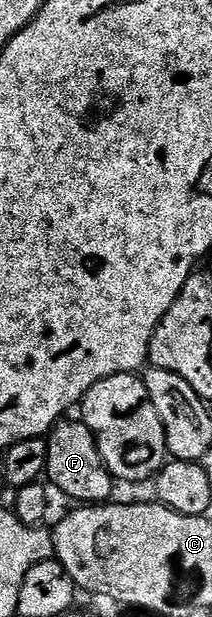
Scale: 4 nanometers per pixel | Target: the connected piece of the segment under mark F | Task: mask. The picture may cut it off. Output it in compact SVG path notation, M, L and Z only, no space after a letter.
M60 420L47 438L49 464L45 475L46 481L56 491L59 489L65 497L72 498L75 504L106 503L110 499L107 497L111 494L113 479L103 464L103 457L97 448L97 440L82 420L67 421Z

